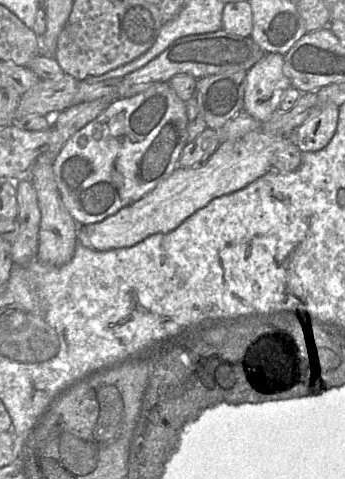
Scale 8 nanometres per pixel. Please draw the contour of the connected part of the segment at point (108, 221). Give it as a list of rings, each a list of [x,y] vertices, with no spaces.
[[[262,129],[253,130],[236,140],[224,141],[205,162],[190,168],[177,167],[168,178],[139,200],[121,208],[100,222],[79,225],[77,240],[83,246],[93,250],[108,251],[131,247],[153,234],[168,233],[211,200],[238,191],[271,171],[275,152],[287,141],[294,141],[293,134],[270,134]]]

